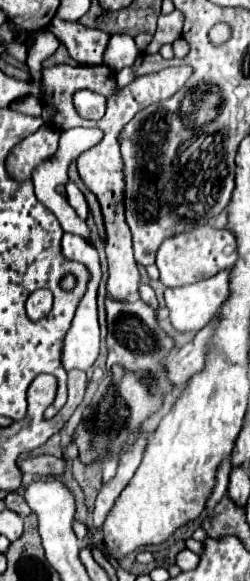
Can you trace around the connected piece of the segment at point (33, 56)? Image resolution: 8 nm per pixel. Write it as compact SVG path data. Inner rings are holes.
M40 30L34 38L34 44L28 48L28 68L30 68L30 76L34 82L40 80L40 70L42 70L42 62L52 56L58 48L58 38L50 32L50 30Z

